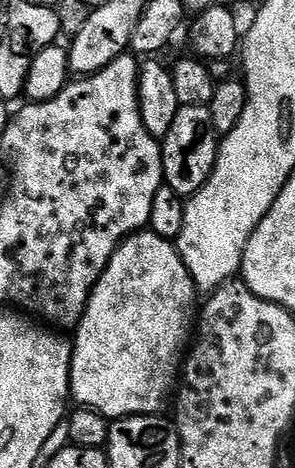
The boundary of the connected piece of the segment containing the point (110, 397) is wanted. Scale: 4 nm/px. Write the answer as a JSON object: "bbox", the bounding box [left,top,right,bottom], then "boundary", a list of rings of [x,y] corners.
{"bbox":[70,232,197,420],"boundary":[[[140,232],[125,239],[113,252],[113,256],[109,260],[105,272],[99,278],[99,282],[91,289],[91,299],[87,302],[87,310],[83,313],[83,318],[79,321],[78,327],[74,331],[74,334],[76,334],[75,338],[73,337],[73,349],[71,351],[70,397],[78,405],[96,410],[96,412],[105,415],[109,420],[128,418],[134,414],[159,414],[166,402],[168,405],[169,399],[176,389],[177,375],[181,370],[181,359],[184,357],[185,351],[193,338],[193,323],[197,318],[195,297],[197,297],[195,285],[181,260],[175,242],[167,242],[161,236],[150,232]]]}

